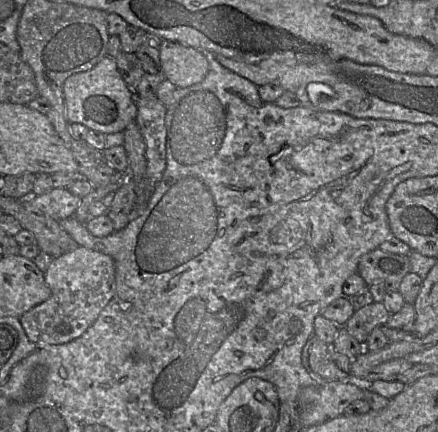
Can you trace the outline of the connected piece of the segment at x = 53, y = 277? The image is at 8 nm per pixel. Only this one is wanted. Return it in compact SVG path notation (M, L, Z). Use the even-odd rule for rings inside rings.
M84 246L53 258L44 279L51 296L19 317L27 337L37 345L64 344L79 338L97 320L115 293L113 259Z

